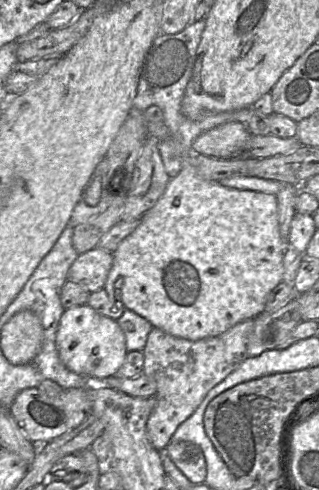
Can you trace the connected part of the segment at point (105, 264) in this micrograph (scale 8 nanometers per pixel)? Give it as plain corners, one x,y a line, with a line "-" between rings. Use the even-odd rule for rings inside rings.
96,246
78,255
69,269
68,279
94,292
104,287
112,264
113,253

